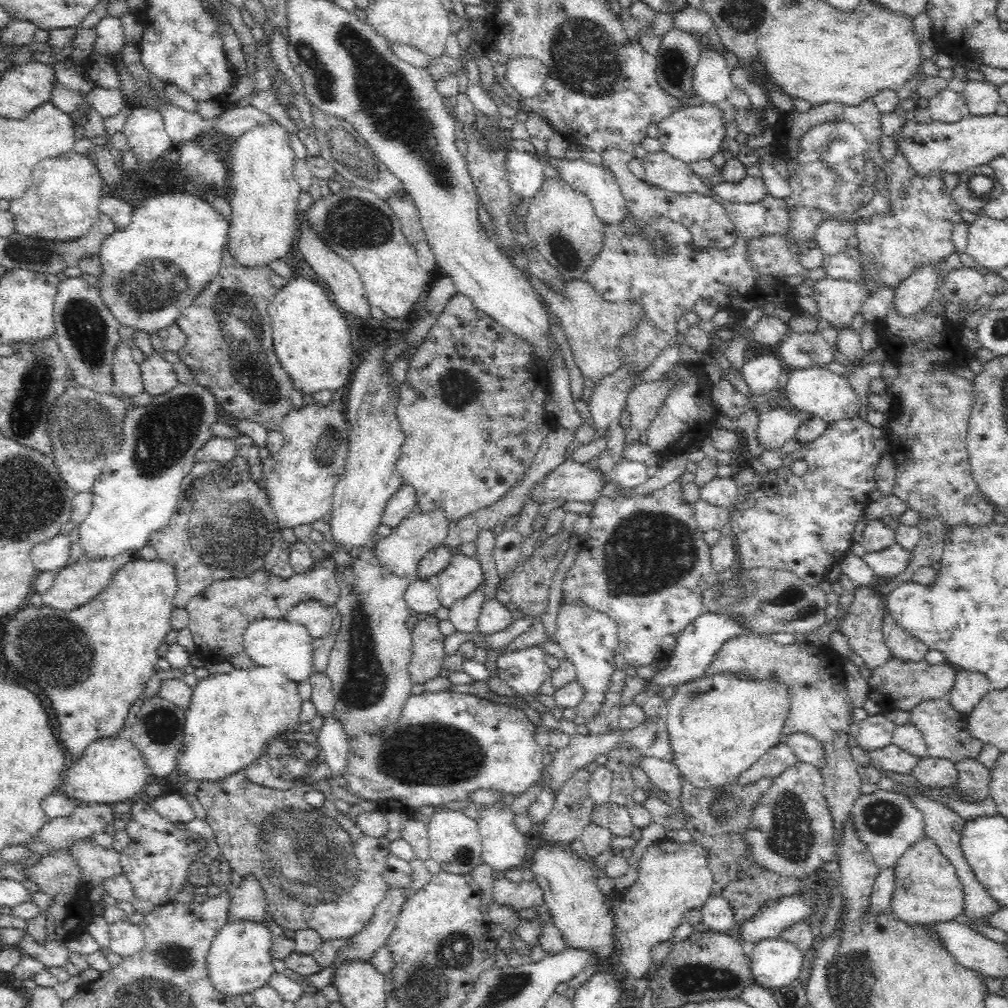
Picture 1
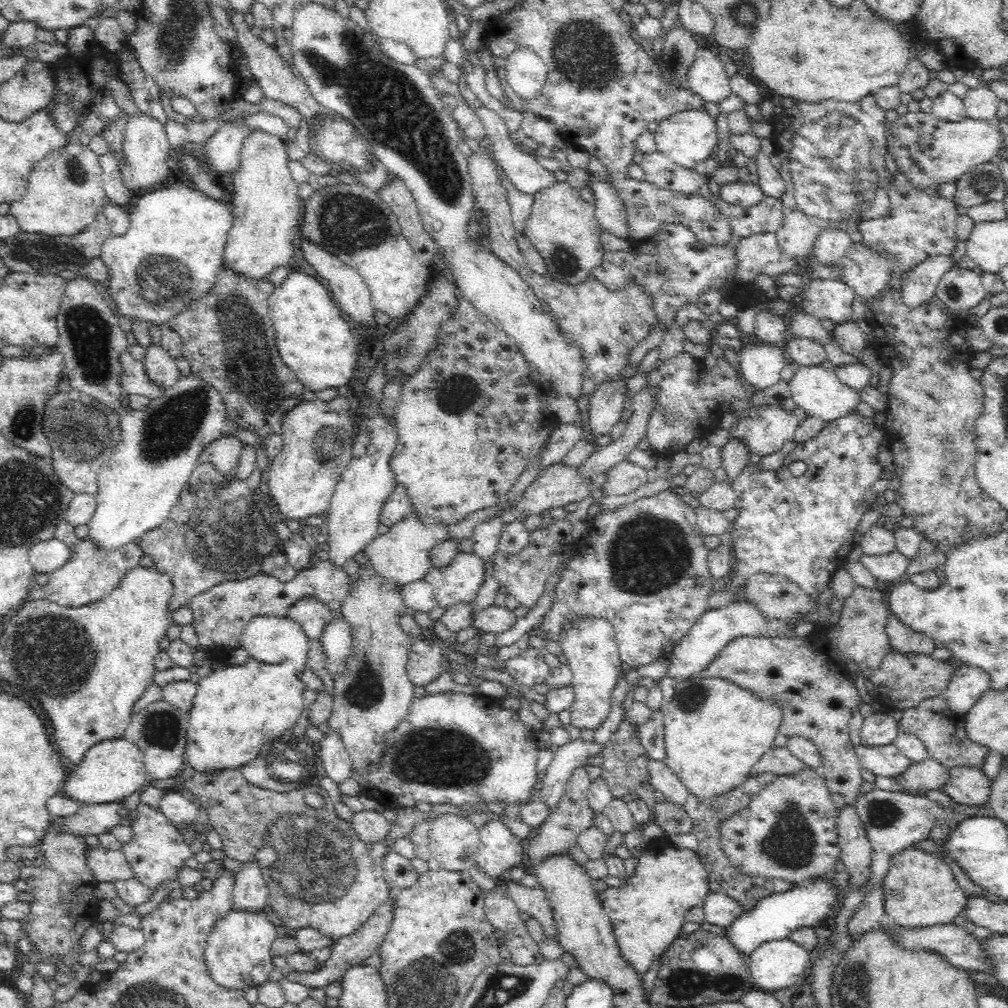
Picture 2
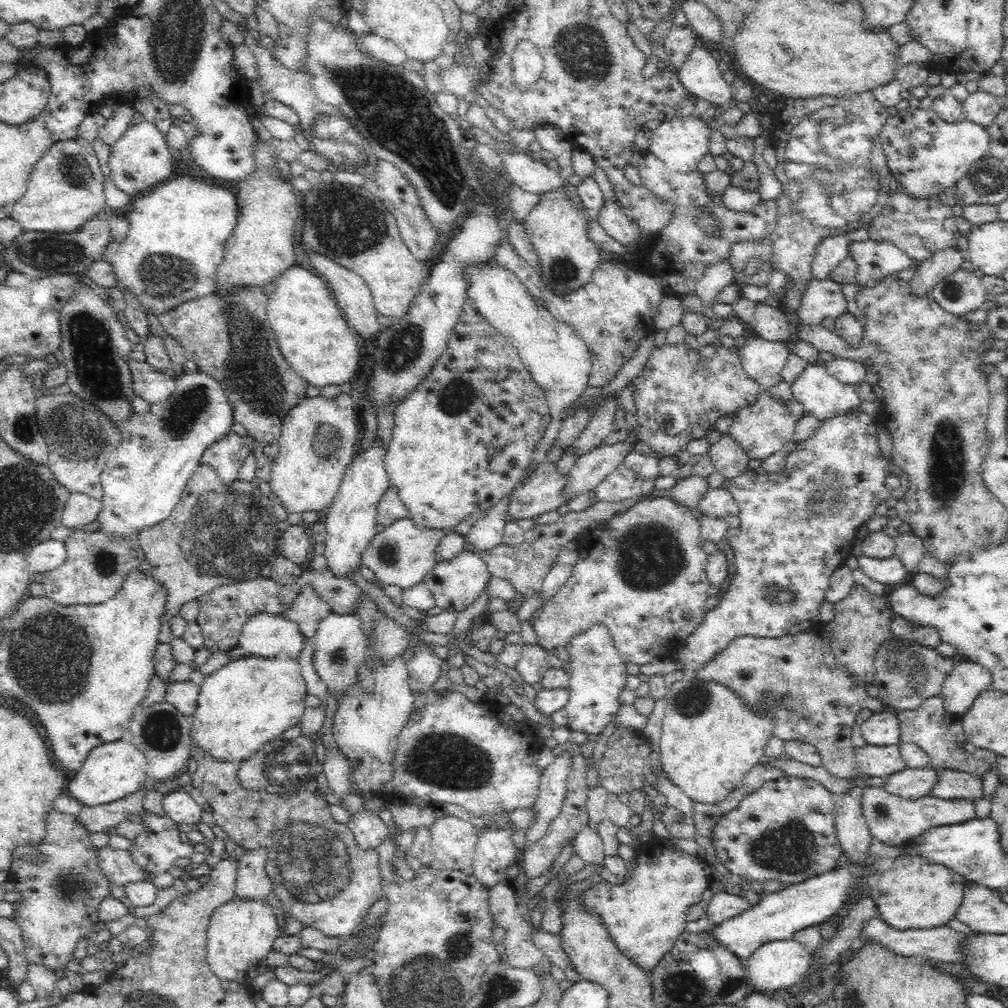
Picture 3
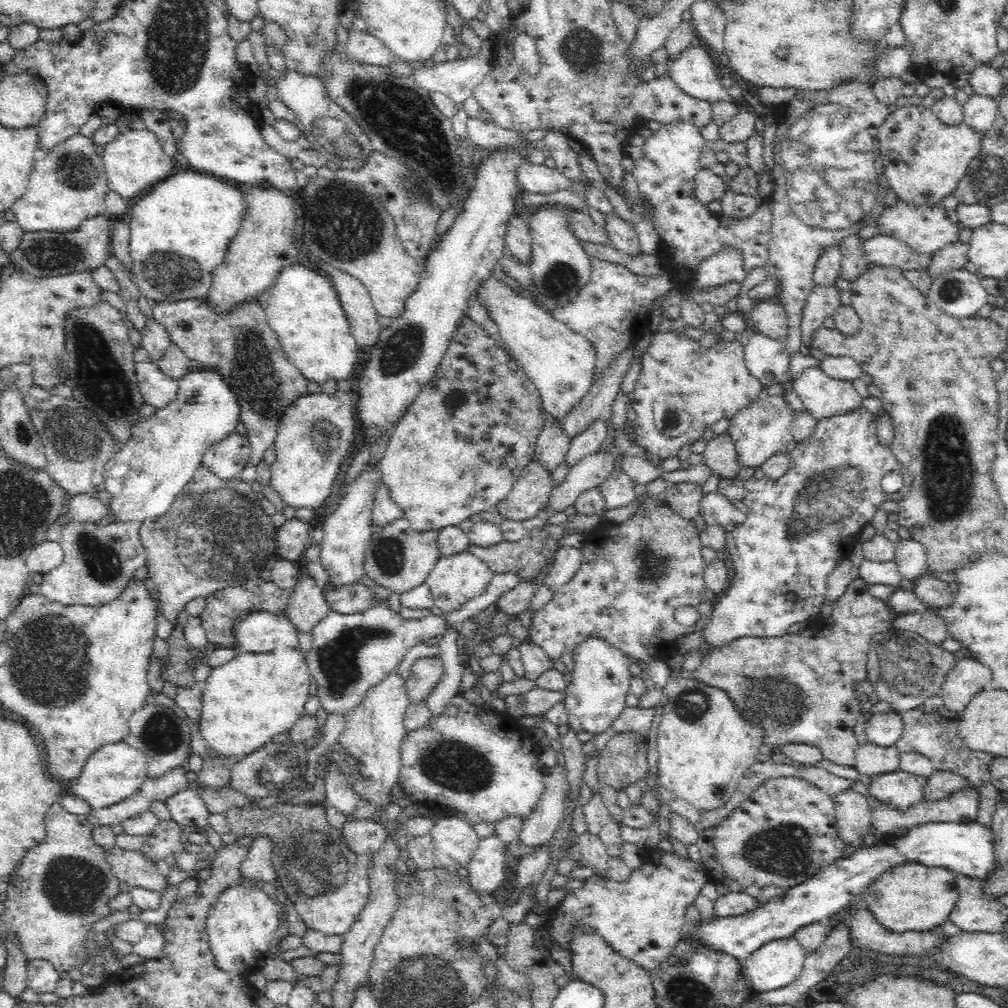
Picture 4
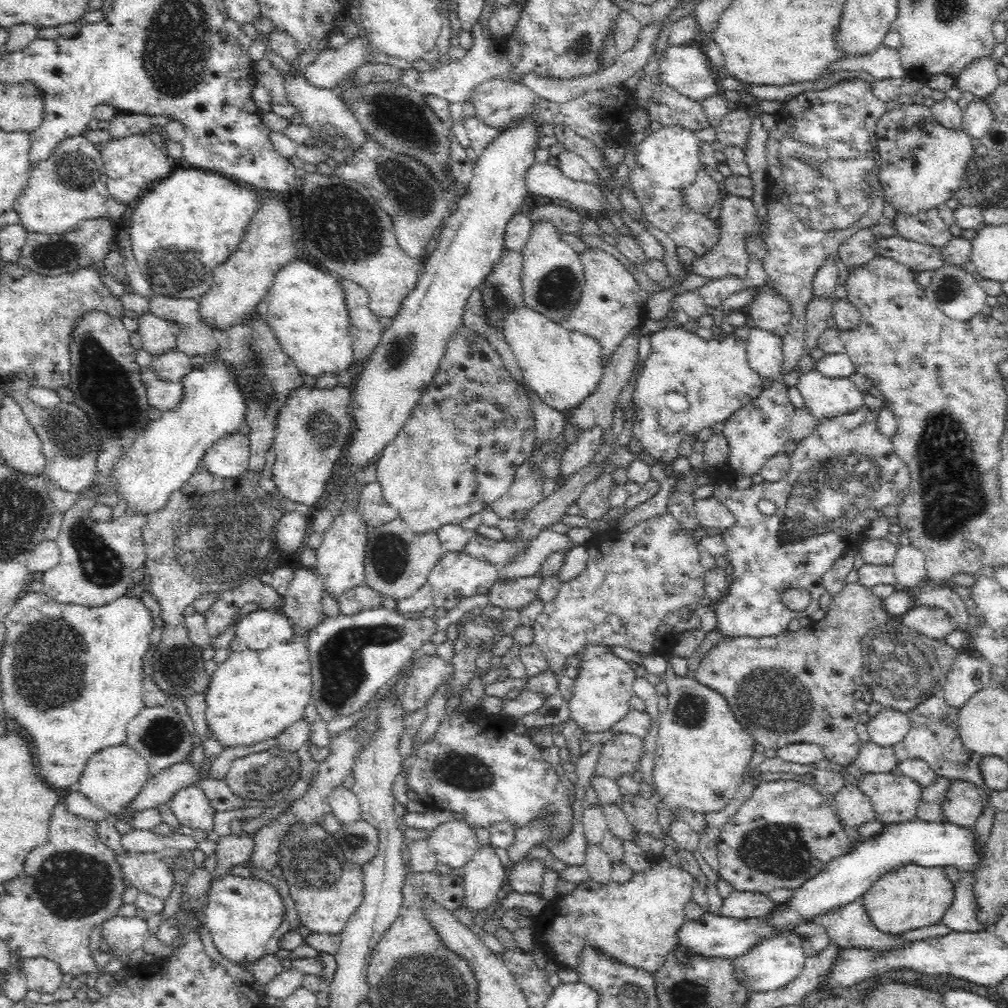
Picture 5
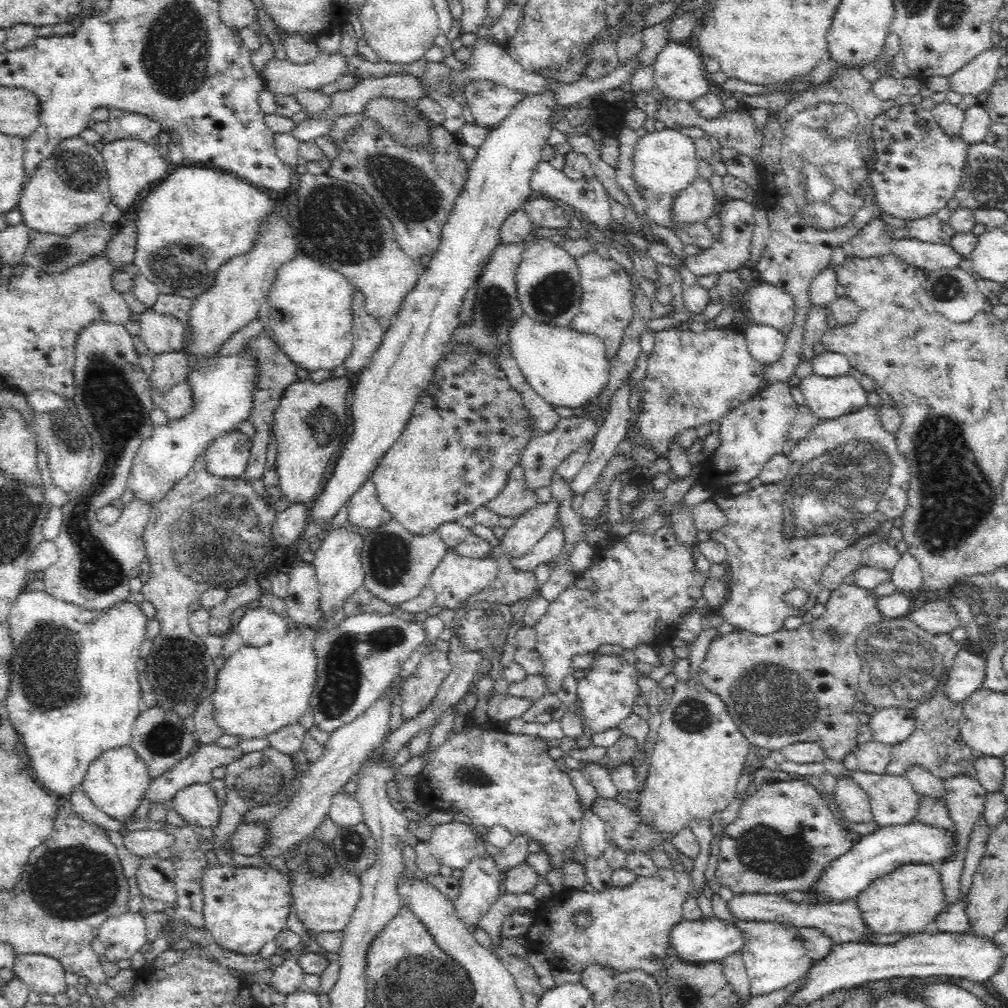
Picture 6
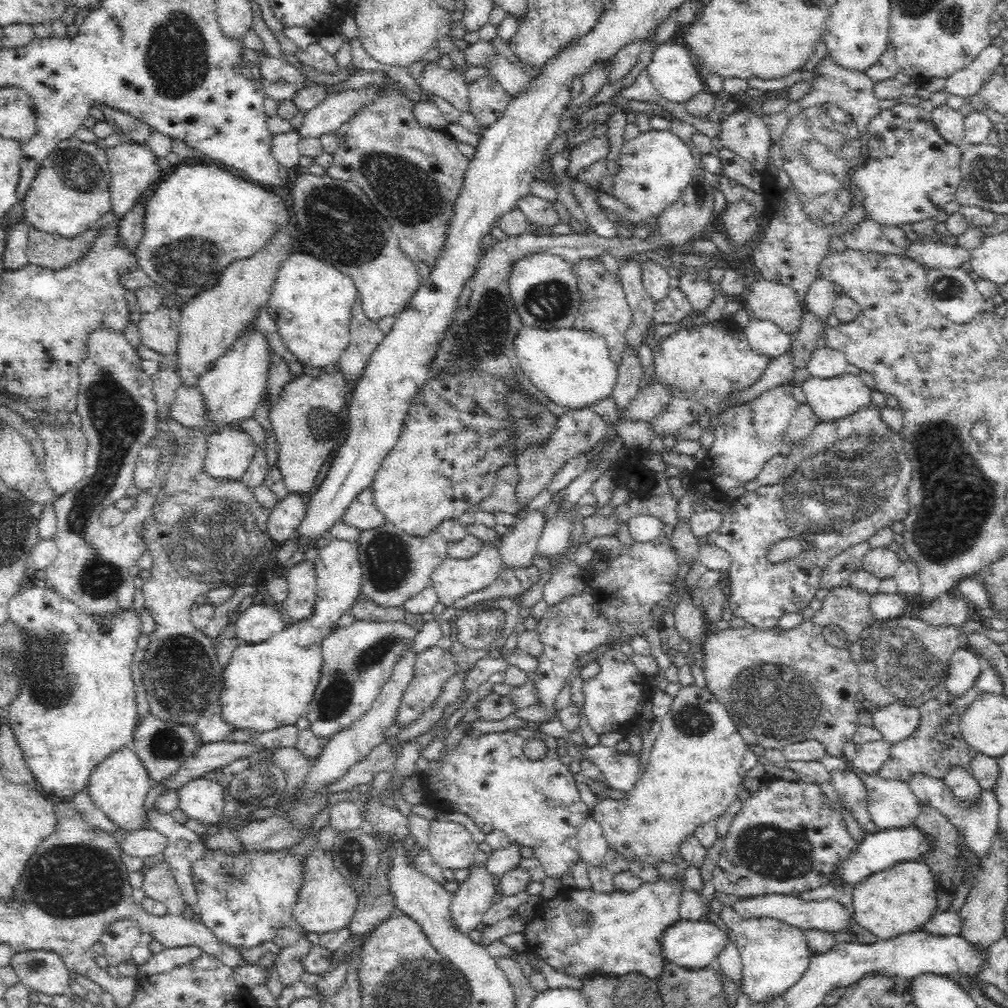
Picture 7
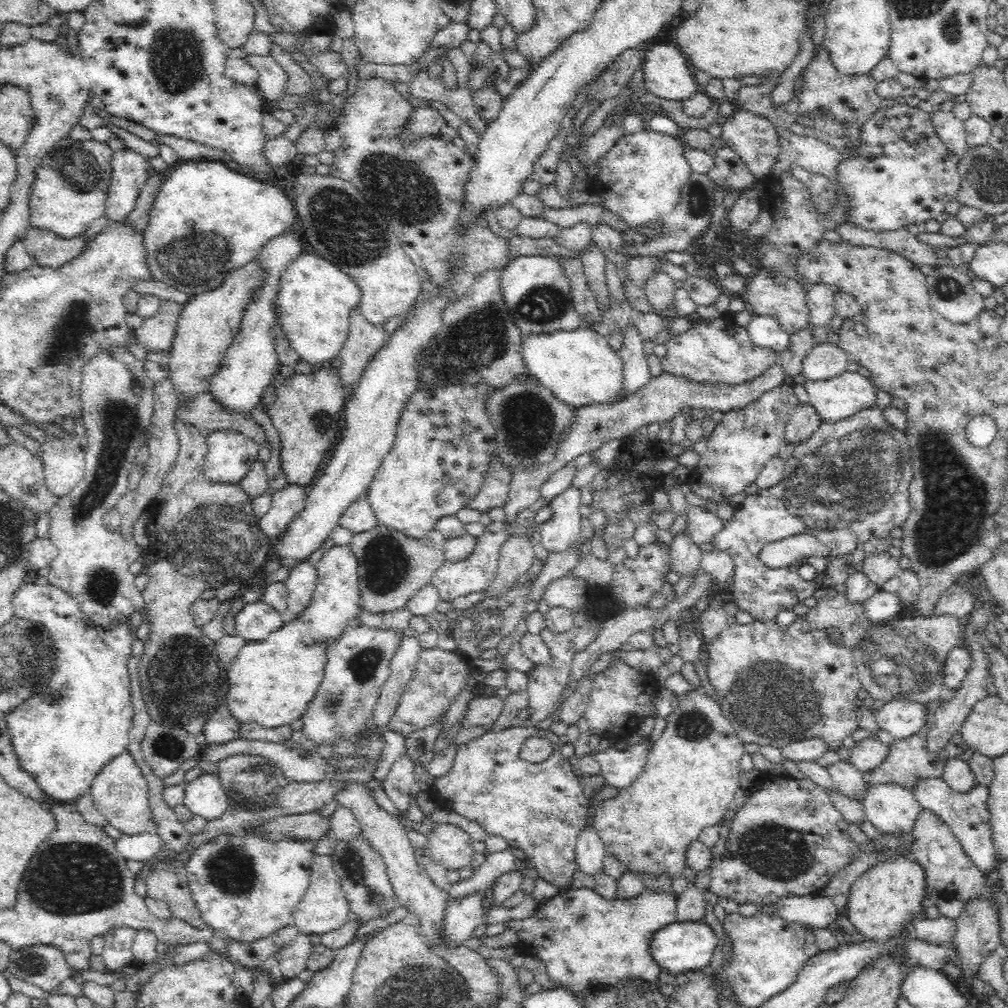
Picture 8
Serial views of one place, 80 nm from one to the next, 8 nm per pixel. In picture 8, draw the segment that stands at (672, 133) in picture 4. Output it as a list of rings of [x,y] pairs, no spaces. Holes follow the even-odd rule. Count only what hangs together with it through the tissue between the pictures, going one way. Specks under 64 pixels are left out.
[[[648,128],[620,136],[608,154],[596,164],[599,170],[591,189],[603,198],[602,208],[618,214],[628,224],[628,229],[621,234],[634,234],[639,227],[659,222],[664,214],[671,213],[693,173],[677,136],[653,132]]]

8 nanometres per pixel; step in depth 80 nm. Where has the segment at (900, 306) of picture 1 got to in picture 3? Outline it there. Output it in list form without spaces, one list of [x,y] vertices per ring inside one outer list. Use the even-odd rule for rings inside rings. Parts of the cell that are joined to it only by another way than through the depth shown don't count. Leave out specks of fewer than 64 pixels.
[[[956,248],[935,252],[914,268],[914,276],[907,281],[912,298],[924,298],[946,275],[958,270],[966,260],[965,253]]]

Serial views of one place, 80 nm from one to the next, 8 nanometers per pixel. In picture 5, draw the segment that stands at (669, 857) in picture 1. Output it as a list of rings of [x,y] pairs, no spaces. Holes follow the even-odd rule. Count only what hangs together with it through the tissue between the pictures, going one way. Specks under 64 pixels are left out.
[[[662,855],[662,858],[652,858],[652,860],[648,860],[649,865],[646,870],[641,870],[640,872],[634,872],[634,874],[630,877],[630,880],[627,880],[625,883],[618,884],[612,880],[608,881],[606,884],[600,884],[596,882],[592,878],[587,878],[585,881],[581,881],[580,884],[568,895],[564,896],[556,896],[550,903],[548,908],[544,908],[540,915],[534,917],[533,928],[536,933],[537,939],[537,948],[544,952],[545,956],[548,960],[556,963],[558,966],[562,967],[563,970],[569,971],[574,969],[577,965],[578,953],[581,951],[581,948],[590,943],[592,945],[596,945],[596,947],[601,948],[606,954],[613,956],[618,959],[618,961],[629,964],[634,967],[638,967],[643,969],[644,971],[657,971],[658,968],[664,964],[666,957],[670,954],[670,951],[678,945],[678,930],[682,928],[682,924],[686,922],[685,920],[685,906],[692,899],[692,888],[694,888],[694,884],[698,882],[698,879],[694,877],[690,872],[682,869],[680,866],[676,866],[676,864],[672,864],[668,858]]]

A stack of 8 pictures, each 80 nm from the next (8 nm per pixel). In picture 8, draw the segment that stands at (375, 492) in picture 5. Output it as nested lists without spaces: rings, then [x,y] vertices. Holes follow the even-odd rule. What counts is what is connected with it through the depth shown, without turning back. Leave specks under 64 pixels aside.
[[[362,493],[339,518],[339,525],[353,534],[367,532],[379,526],[378,517],[370,505],[368,493]]]

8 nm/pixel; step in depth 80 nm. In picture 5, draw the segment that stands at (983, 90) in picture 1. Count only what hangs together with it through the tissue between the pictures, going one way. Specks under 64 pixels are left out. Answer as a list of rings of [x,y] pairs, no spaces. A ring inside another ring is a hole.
[[[974,99],[964,110],[962,130],[966,130],[974,140],[974,144],[980,146],[979,140],[992,129],[995,120],[985,100]]]

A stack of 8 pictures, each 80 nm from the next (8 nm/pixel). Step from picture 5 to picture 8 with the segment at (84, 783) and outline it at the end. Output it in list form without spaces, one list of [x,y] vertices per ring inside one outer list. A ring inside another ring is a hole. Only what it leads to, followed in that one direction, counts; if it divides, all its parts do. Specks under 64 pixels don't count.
[[[128,750],[118,753],[112,760],[102,765],[102,768],[94,775],[89,793],[92,795],[96,809],[102,812],[110,825],[124,835],[150,831],[156,833],[155,826],[151,822],[152,811],[149,806],[149,788],[146,777]]]

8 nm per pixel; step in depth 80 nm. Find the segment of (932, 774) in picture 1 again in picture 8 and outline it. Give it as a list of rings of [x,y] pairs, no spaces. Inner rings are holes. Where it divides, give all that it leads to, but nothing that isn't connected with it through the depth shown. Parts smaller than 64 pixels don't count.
[[[892,781],[868,785],[862,800],[864,815],[882,833],[910,833],[915,820],[922,813],[922,808],[910,789],[902,787]]]

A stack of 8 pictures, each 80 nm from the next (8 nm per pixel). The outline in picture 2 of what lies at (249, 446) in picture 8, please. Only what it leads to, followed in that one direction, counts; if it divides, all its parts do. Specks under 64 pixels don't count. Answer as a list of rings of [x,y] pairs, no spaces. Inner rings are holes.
[[[225,434],[210,441],[198,456],[198,462],[210,462],[219,471],[238,466],[241,441],[232,434]]]

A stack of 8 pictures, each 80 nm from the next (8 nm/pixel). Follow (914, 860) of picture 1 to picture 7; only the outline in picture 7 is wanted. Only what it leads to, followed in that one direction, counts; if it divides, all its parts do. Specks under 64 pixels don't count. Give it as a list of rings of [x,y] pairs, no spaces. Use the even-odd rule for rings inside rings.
[[[924,860],[902,862],[890,870],[873,874],[853,889],[854,919],[882,940],[922,930],[924,924],[936,913],[937,886],[934,871]]]

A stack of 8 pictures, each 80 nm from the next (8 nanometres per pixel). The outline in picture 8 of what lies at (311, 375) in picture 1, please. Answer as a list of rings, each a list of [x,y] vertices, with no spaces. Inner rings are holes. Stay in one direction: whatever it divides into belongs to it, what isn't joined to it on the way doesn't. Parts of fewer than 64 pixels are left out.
[[[302,254],[295,256],[281,272],[277,284],[273,301],[273,311],[275,312],[276,324],[282,327],[282,332],[286,340],[290,343],[290,348],[296,350],[299,358],[320,367],[336,364],[336,358],[342,350],[342,346],[349,336],[349,318],[351,308],[360,302],[361,292],[358,285],[340,272],[334,264],[328,260],[320,258],[317,254]]]

